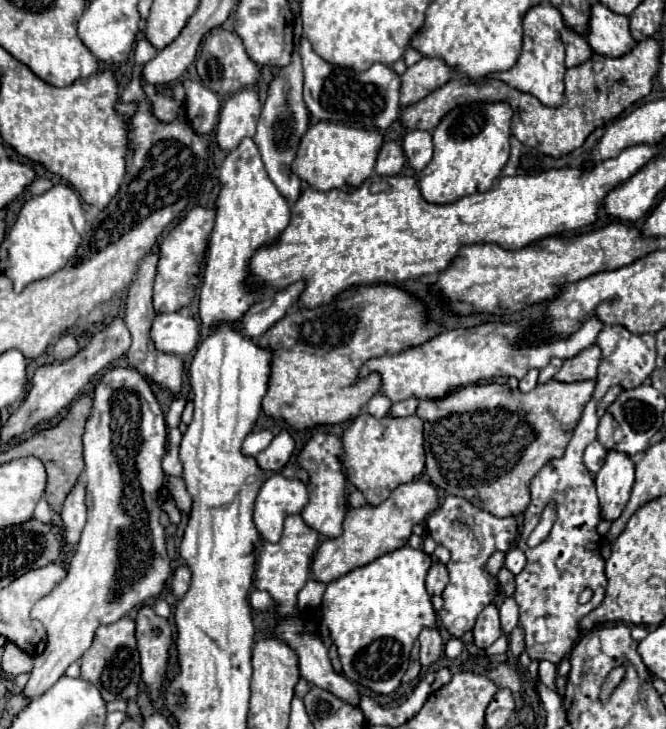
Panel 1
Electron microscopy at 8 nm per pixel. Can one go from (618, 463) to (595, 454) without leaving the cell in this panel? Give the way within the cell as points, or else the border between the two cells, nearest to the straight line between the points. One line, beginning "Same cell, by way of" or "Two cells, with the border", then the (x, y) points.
Two cells, with the border (594, 474), (597, 474), (601, 470), (603, 463), (605, 463), (608, 450)

